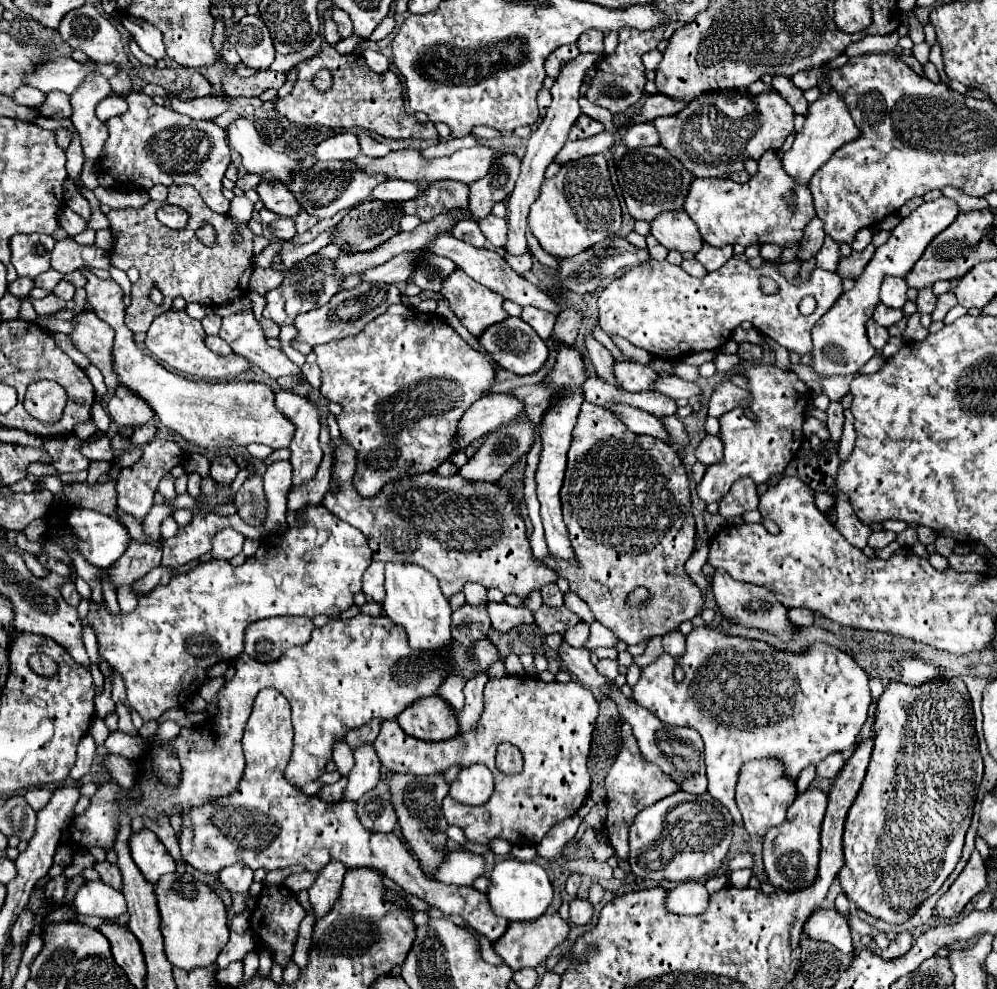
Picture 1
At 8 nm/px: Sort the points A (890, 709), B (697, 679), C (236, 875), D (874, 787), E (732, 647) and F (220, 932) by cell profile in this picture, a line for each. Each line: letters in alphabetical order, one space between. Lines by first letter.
A D
B E
C
F

